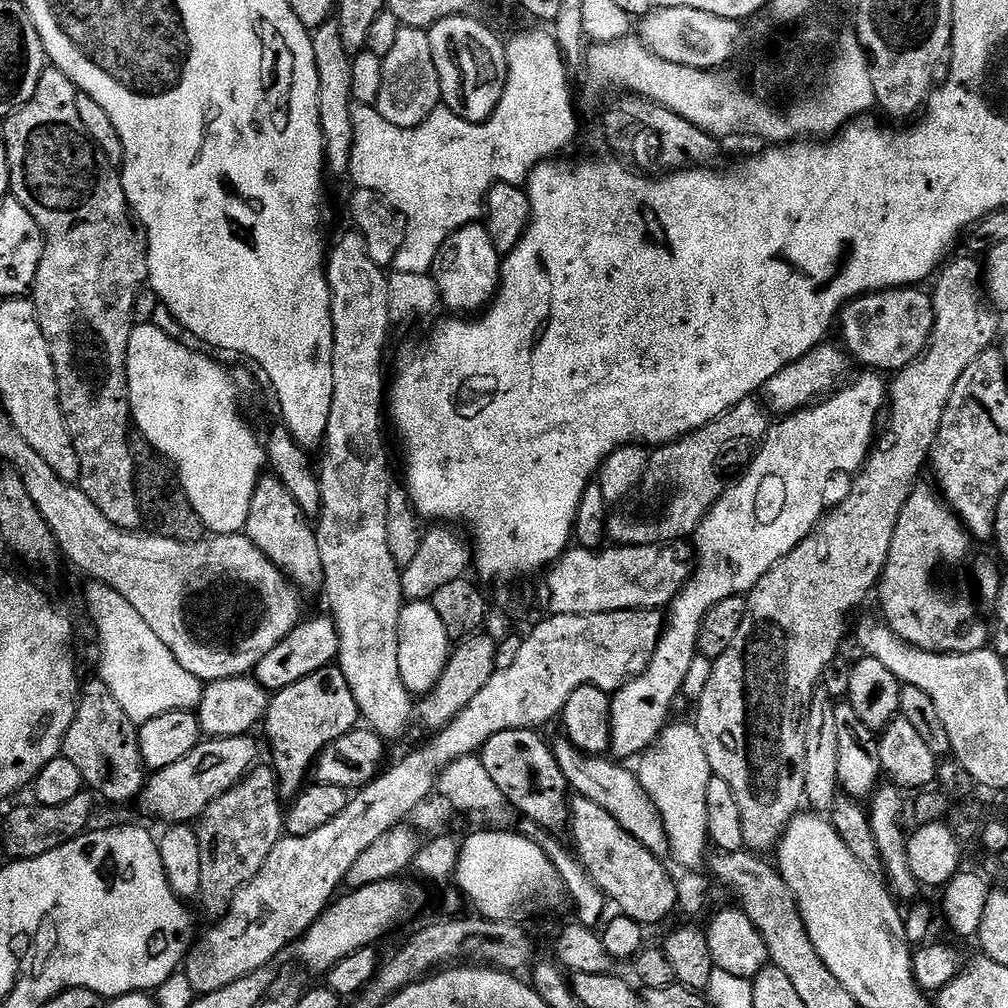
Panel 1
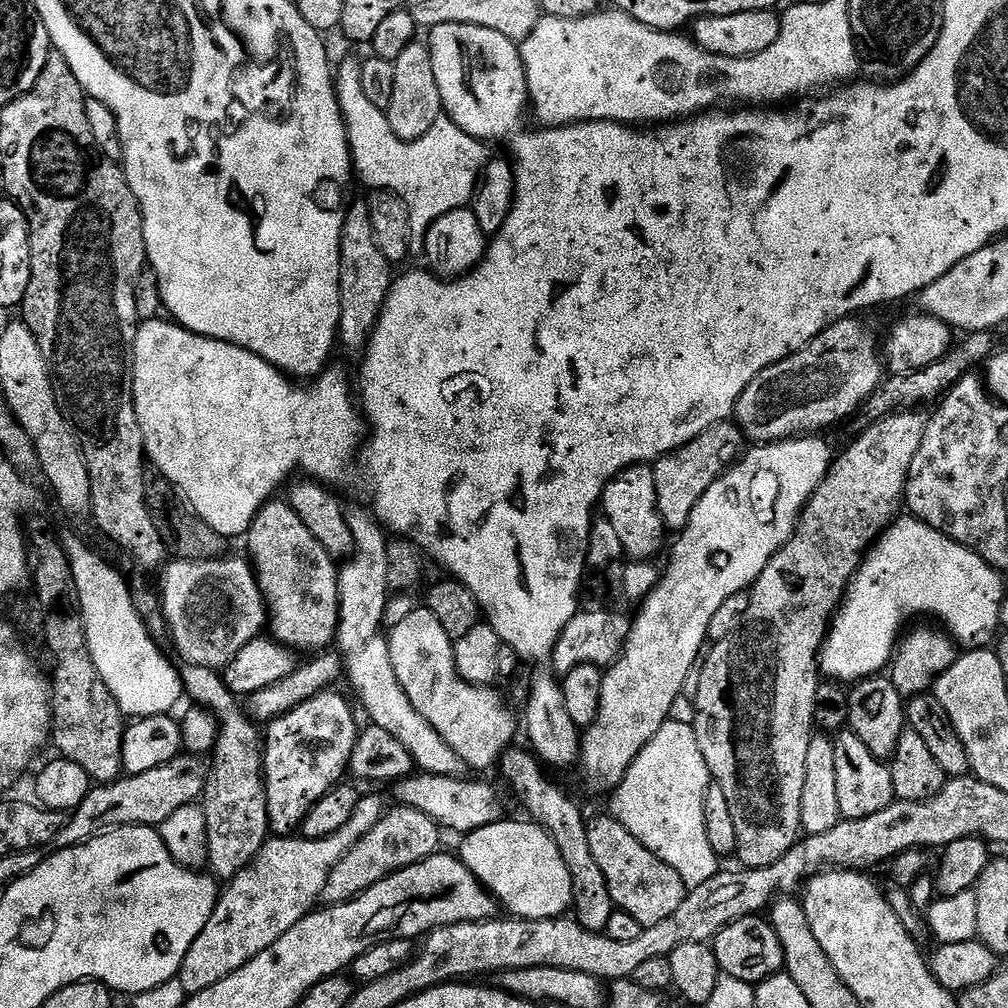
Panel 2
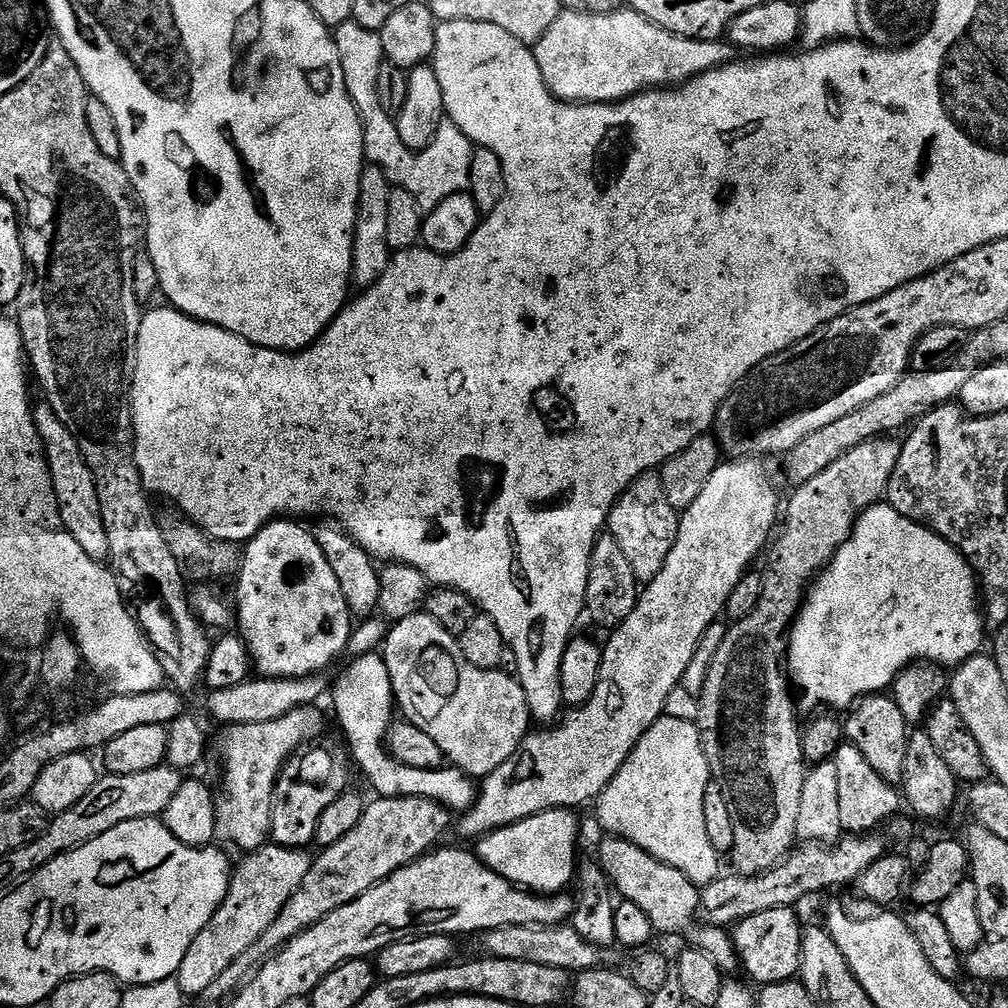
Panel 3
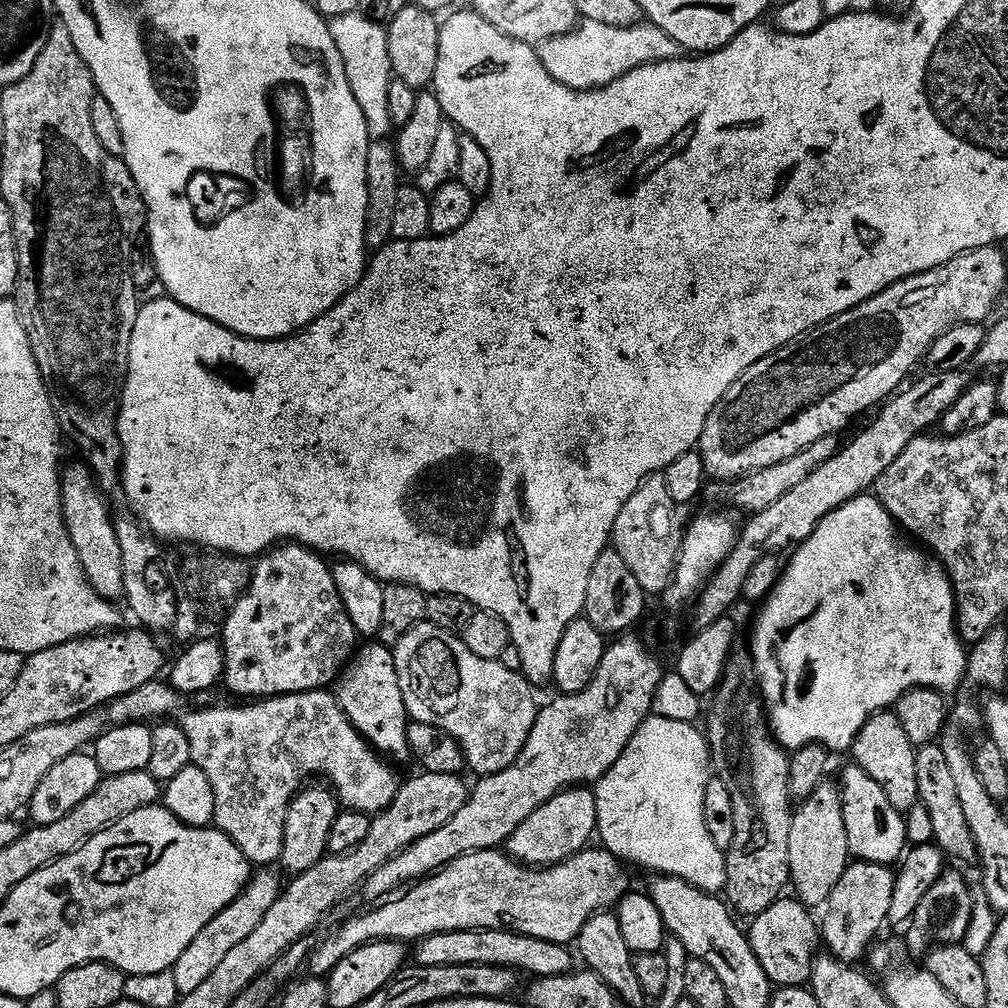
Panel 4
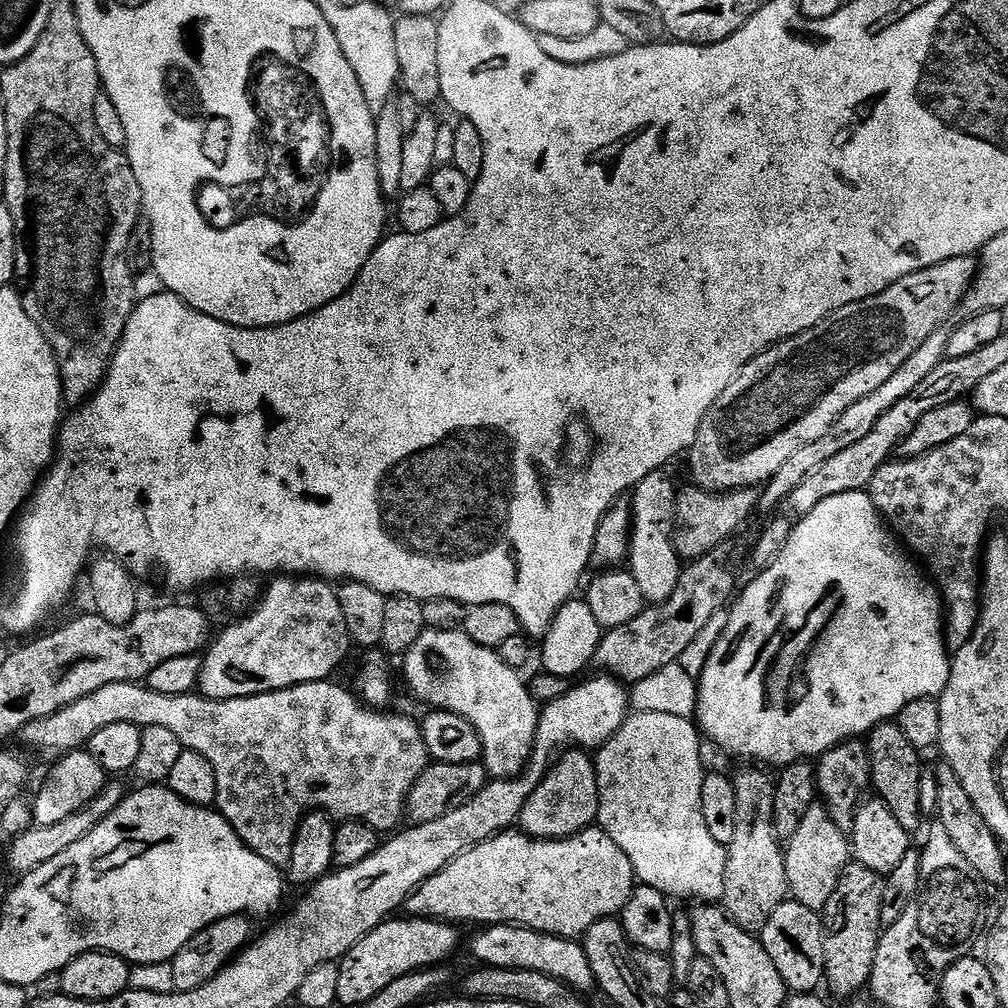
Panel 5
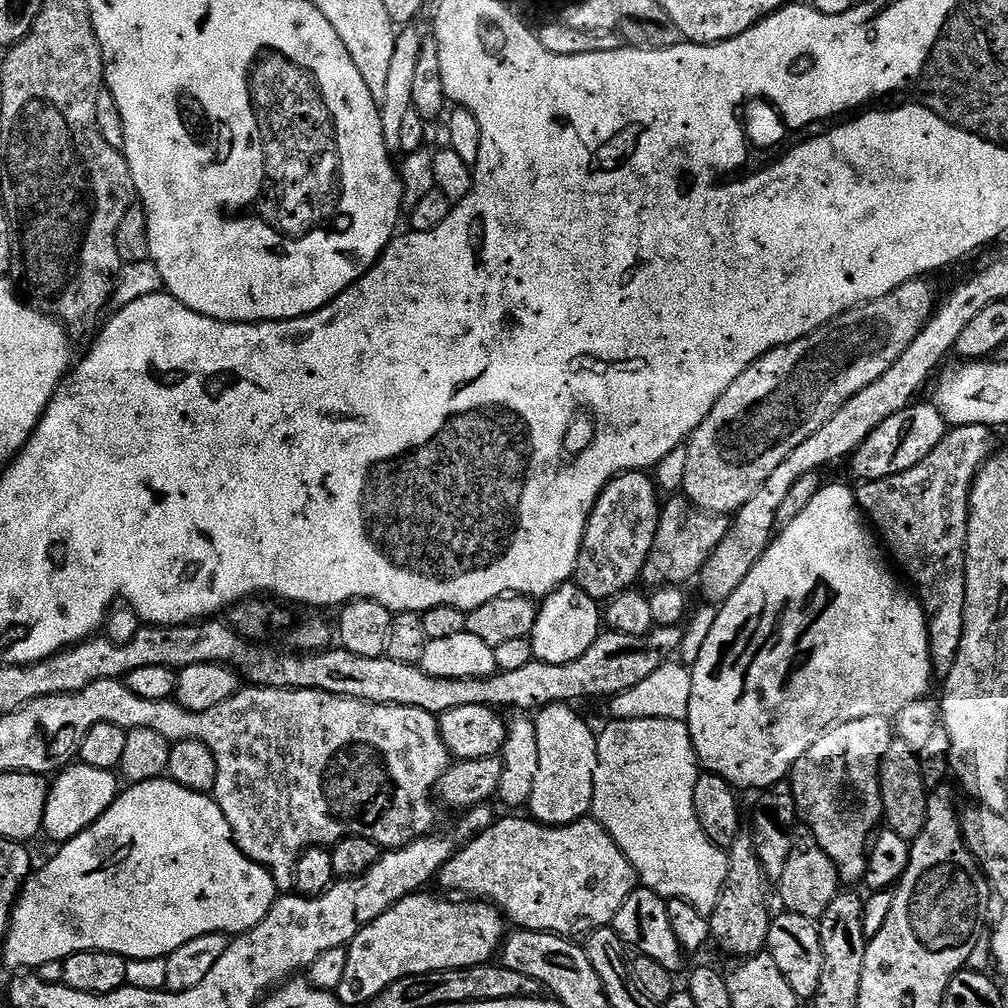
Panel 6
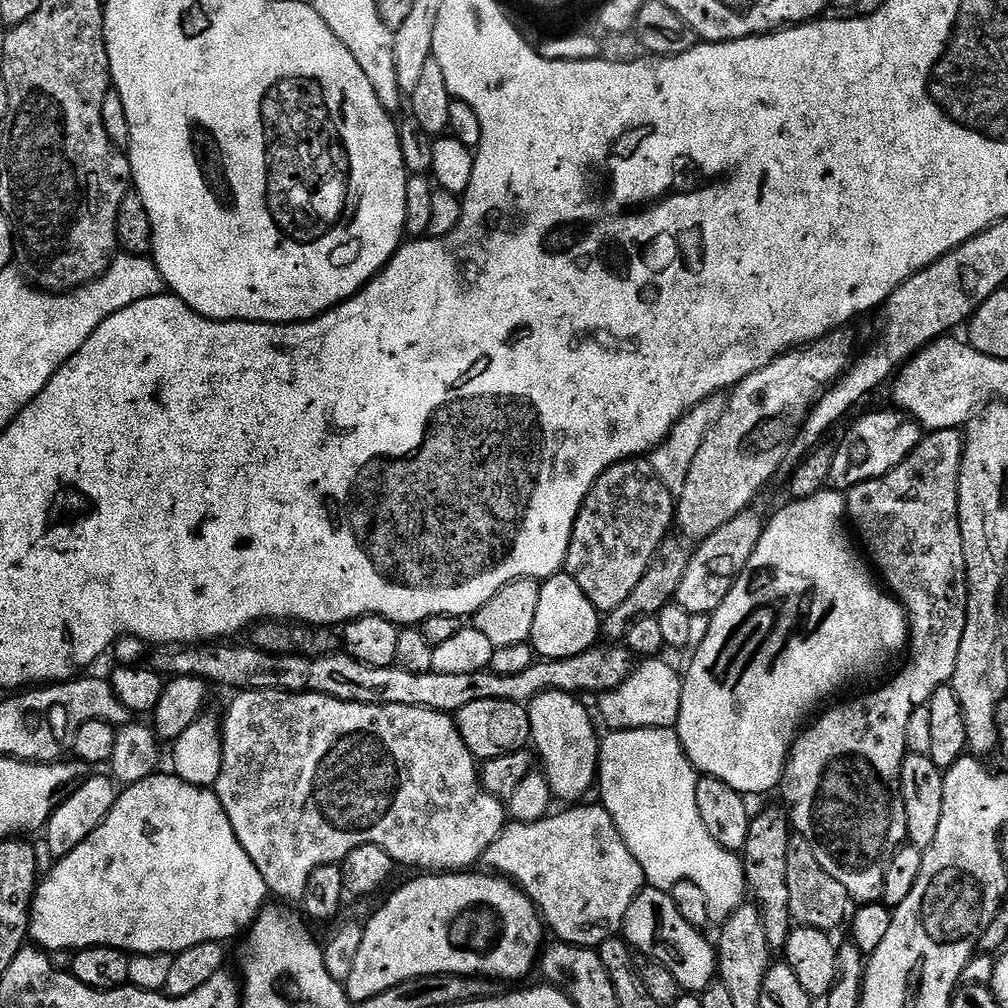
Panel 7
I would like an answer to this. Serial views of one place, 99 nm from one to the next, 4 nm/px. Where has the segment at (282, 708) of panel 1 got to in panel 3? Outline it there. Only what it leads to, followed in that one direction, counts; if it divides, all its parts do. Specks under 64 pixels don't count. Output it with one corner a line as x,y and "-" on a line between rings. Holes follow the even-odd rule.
343,747
312,748
291,756
276,780
270,814
271,843
283,848
307,849
318,834
318,821
328,807
349,791
348,766
350,756
-
309,751
309,752
308,752
-
309,844
309,845
308,845

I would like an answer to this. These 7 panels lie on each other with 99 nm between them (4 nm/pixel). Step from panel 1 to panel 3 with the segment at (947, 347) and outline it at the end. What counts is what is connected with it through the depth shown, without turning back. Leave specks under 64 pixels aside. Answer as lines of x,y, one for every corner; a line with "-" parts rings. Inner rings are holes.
877,438
870,442
862,442
862,446
854,446
854,450
850,450
850,454
846,454
843,458
838,458
838,462
834,462
834,466
826,466
826,470
822,470
822,474
818,474
814,478
810,478
810,482
799,485
795,489
796,492
792,497
787,497
786,512
788,508
788,517
783,517
782,524
785,524
784,533
780,537
775,537
774,543
771,545
768,556
768,569
763,569
764,585
762,586
762,598
758,598
758,606
754,606
754,610
750,610
750,614
746,614
746,618
735,621
729,627
722,646
719,646
717,656
710,666
709,673
706,674
705,688
702,690
699,703
700,709
695,720
695,725
700,730
700,741
704,747
706,754
706,762
708,763
708,771
711,779
722,790
722,794
726,798
726,806
730,806
730,819
734,822
734,846
730,853
730,859
736,863
735,871
742,876
757,876
759,872
768,872
771,868
776,867
785,856
793,851
794,845
797,843
796,831
798,830
798,806
802,806
802,782
806,775
806,761
802,754
802,731
801,721
796,721
796,712
798,713
798,704
794,699
793,689
790,687
790,677
786,671
786,657
788,655
788,637
792,630
792,625
796,623
796,616
800,613
800,605
804,603
804,597
817,575
827,568
828,564
834,558
834,554
838,549
848,541
849,534
856,524
857,518
867,510
873,508
874,505
881,503
885,499
888,483
894,474
894,466
898,466
898,458
900,457
901,441
896,438

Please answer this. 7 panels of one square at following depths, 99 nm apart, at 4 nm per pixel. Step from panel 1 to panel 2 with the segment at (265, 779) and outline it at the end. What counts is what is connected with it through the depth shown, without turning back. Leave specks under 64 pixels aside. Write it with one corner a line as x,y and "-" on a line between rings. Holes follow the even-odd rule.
188,664
182,672
184,696
192,699
193,705
206,709
220,727
216,735
216,747
210,756
208,785
204,787
202,807
206,814
206,838
208,839
207,871
217,881
227,882
243,870
262,850
270,838
266,814
266,790
264,789
264,758
262,755
262,732
255,720
238,705
238,697
226,686
223,675
217,669

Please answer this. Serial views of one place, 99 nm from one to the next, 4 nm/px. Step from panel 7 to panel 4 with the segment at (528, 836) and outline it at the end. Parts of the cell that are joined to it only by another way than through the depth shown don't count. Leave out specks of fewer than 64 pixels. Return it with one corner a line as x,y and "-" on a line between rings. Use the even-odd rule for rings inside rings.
589,846
569,860
551,866
522,864
504,850
471,852
413,883
403,894
373,907
373,912
350,917
317,948
315,945
310,972
327,977
346,954
375,940
419,942
426,936
454,930
504,928
568,946
579,937
591,916
615,909
629,894
627,870
620,857
602,846

